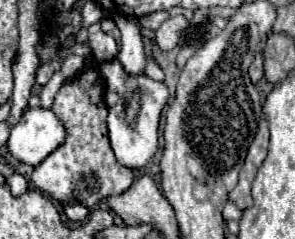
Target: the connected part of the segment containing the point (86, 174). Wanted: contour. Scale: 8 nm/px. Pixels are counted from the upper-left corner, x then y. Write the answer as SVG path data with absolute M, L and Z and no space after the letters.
M100 23L92 25L88 29L88 35L92 45L90 61L74 79L66 81L58 89L52 103L54 115L60 119L60 123L66 129L66 139L32 171L30 185L32 189L52 197L60 205L80 203L92 209L110 195L124 193L132 185L134 173L128 171L126 167L120 167L120 163L116 161L106 129L106 117L108 117L108 107L104 103L106 85L100 77L100 65L112 61L118 55L118 43L114 41L114 37L110 37L100 29Z

